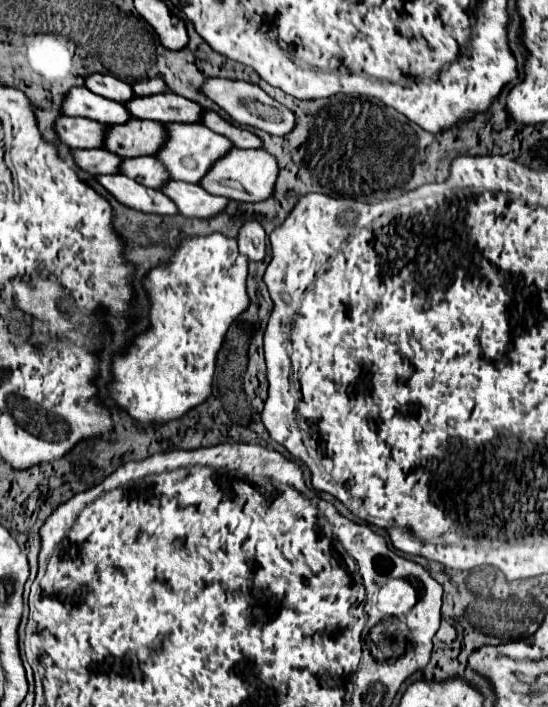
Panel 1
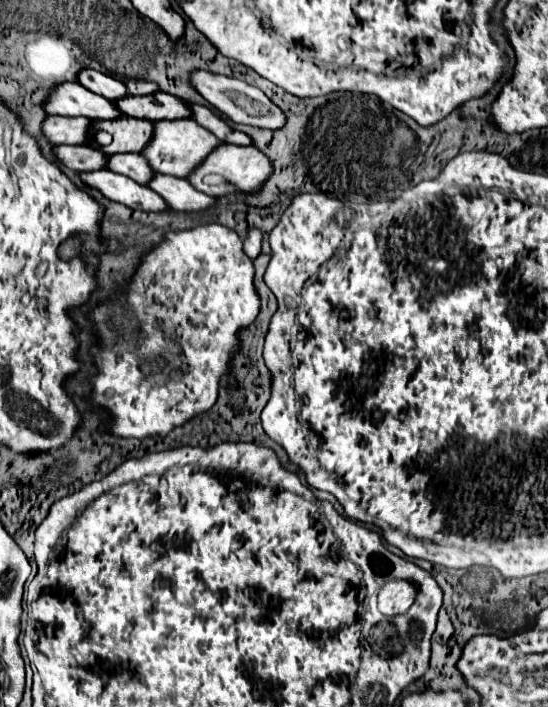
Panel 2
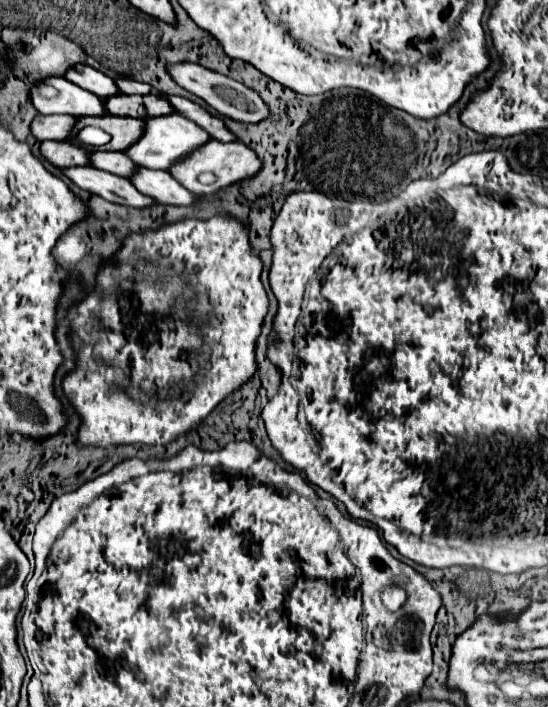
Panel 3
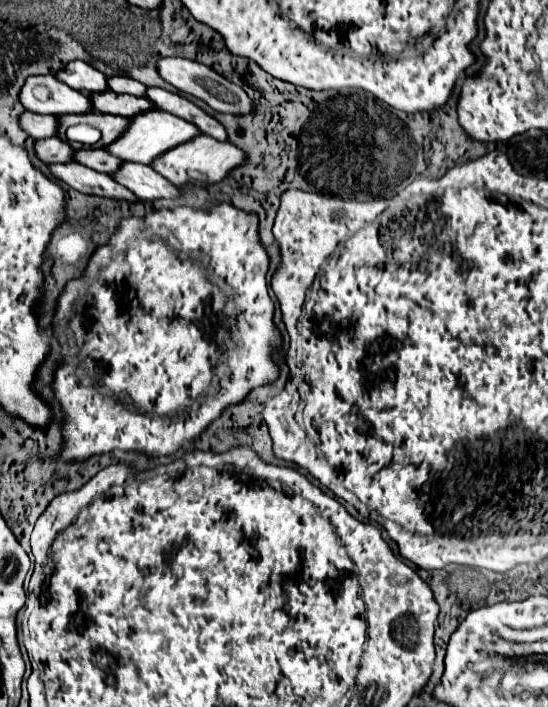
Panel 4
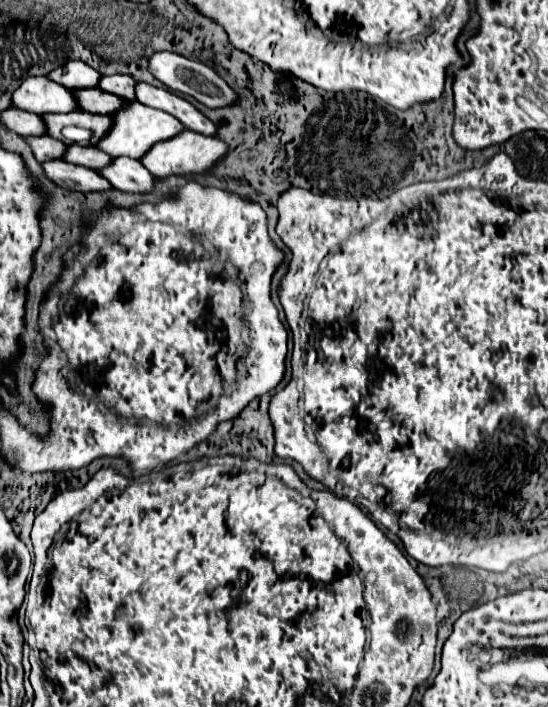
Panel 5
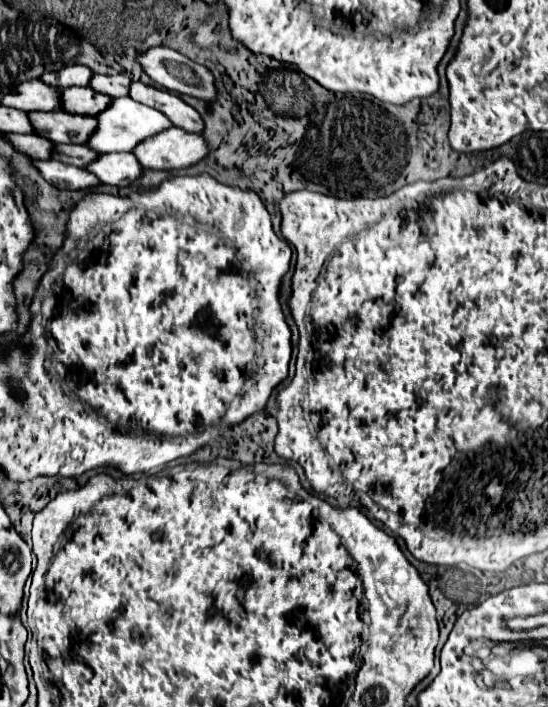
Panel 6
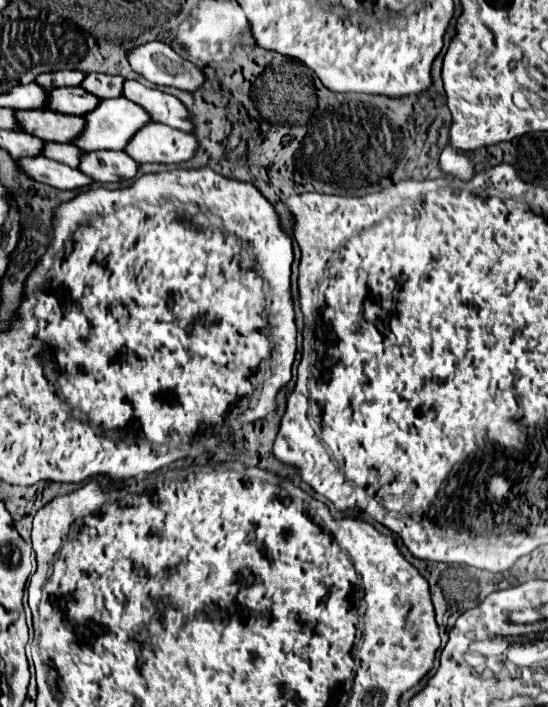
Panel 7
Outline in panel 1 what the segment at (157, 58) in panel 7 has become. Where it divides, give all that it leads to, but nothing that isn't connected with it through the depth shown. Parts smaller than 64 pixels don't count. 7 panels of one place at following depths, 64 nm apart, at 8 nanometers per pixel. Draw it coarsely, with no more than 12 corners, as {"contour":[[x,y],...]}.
{"contour":[[208,78],[202,90],[238,124],[286,136],[296,116],[256,84]]}

